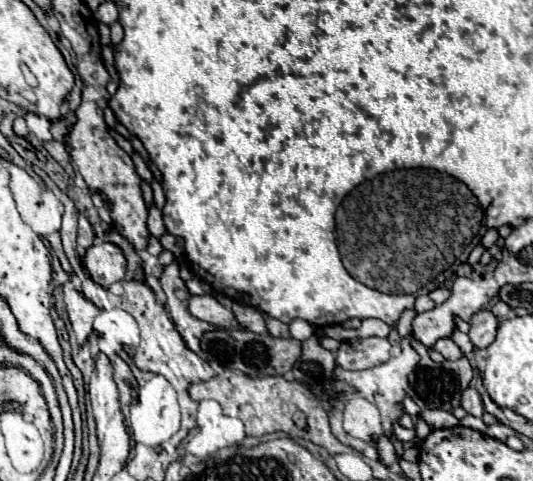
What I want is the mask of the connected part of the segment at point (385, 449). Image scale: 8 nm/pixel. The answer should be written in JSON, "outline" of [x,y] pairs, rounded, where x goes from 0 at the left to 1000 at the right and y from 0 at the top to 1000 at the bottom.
{"outline":[[[713,904],[713,909],[702,917],[702,929],[705,929],[709,950],[713,950],[713,958],[717,958],[720,967],[735,967],[735,963],[747,958],[747,954],[743,954],[743,942],[739,942],[739,929],[735,929],[735,921],[732,921],[732,913],[728,913],[724,904]]]}

